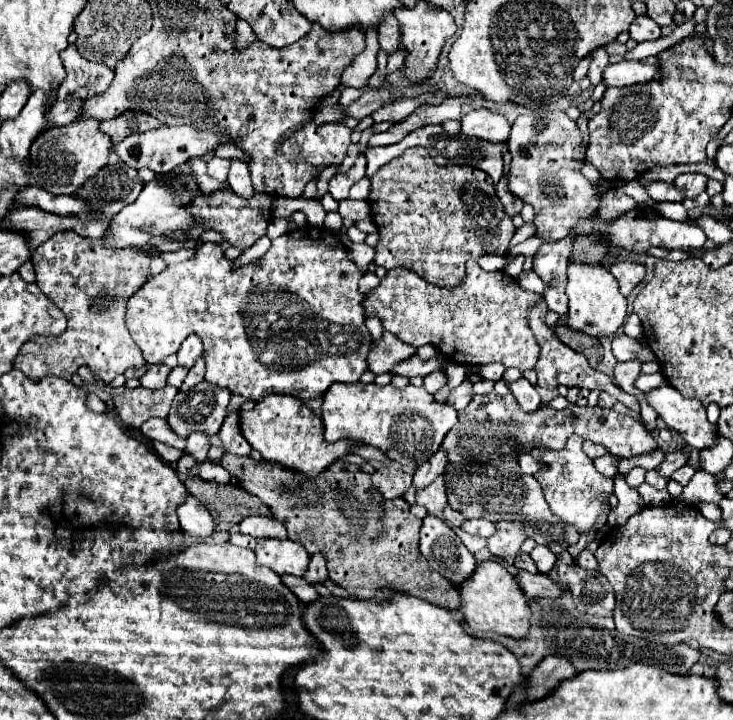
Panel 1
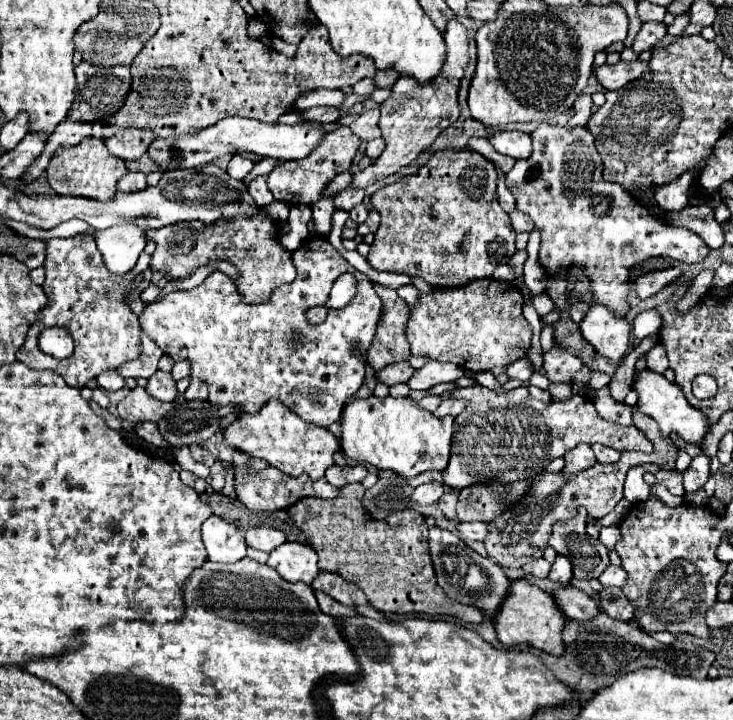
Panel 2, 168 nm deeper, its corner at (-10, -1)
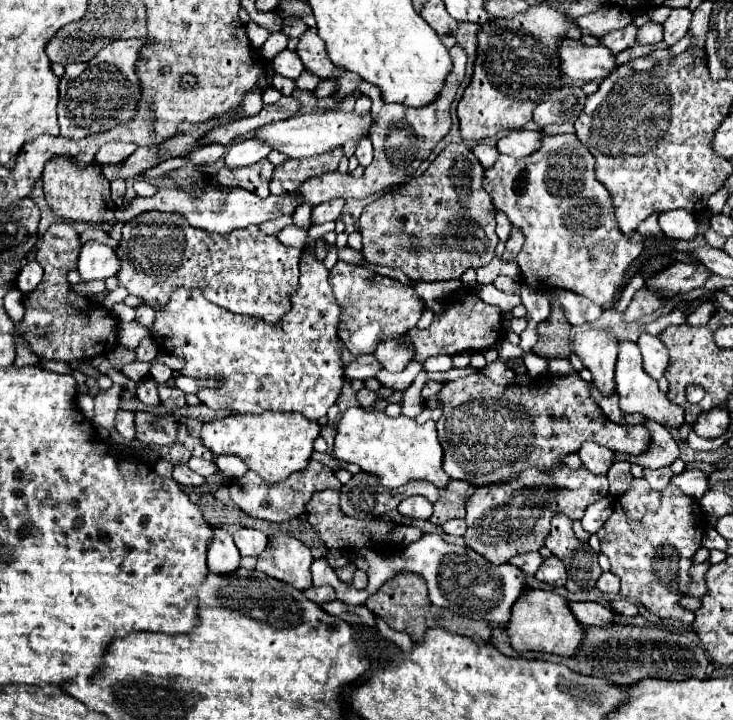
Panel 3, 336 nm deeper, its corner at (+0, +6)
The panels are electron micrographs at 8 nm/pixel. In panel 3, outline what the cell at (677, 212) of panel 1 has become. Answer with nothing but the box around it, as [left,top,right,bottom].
[659,211,697,241]

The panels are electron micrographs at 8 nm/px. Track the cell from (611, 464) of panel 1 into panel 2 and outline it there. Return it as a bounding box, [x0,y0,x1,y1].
[485,432,677,568]

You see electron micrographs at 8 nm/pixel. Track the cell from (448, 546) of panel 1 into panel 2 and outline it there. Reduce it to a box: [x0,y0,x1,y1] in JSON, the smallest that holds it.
[429,526,511,614]

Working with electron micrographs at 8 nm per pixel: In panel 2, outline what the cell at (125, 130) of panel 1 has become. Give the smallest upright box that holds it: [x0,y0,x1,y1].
[105,128,155,160]

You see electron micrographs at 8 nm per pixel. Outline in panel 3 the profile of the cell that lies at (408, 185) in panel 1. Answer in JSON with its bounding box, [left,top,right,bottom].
[359,143,499,281]

